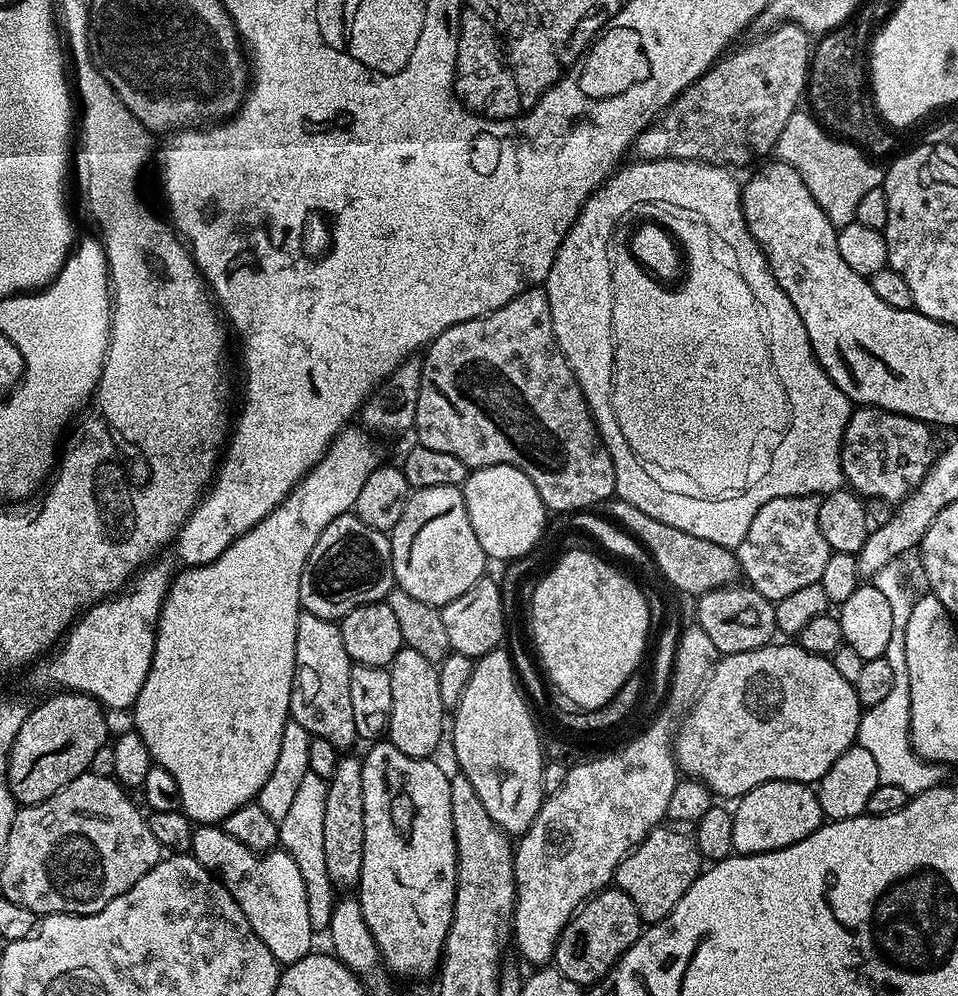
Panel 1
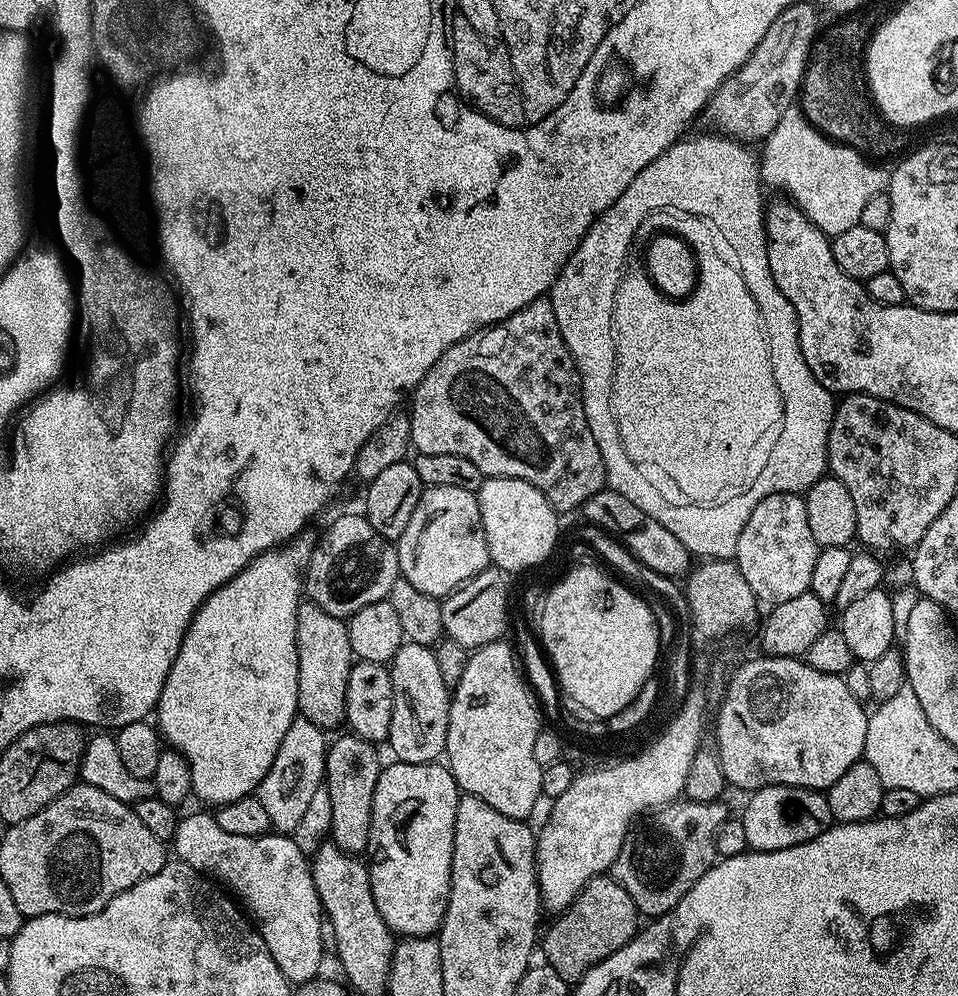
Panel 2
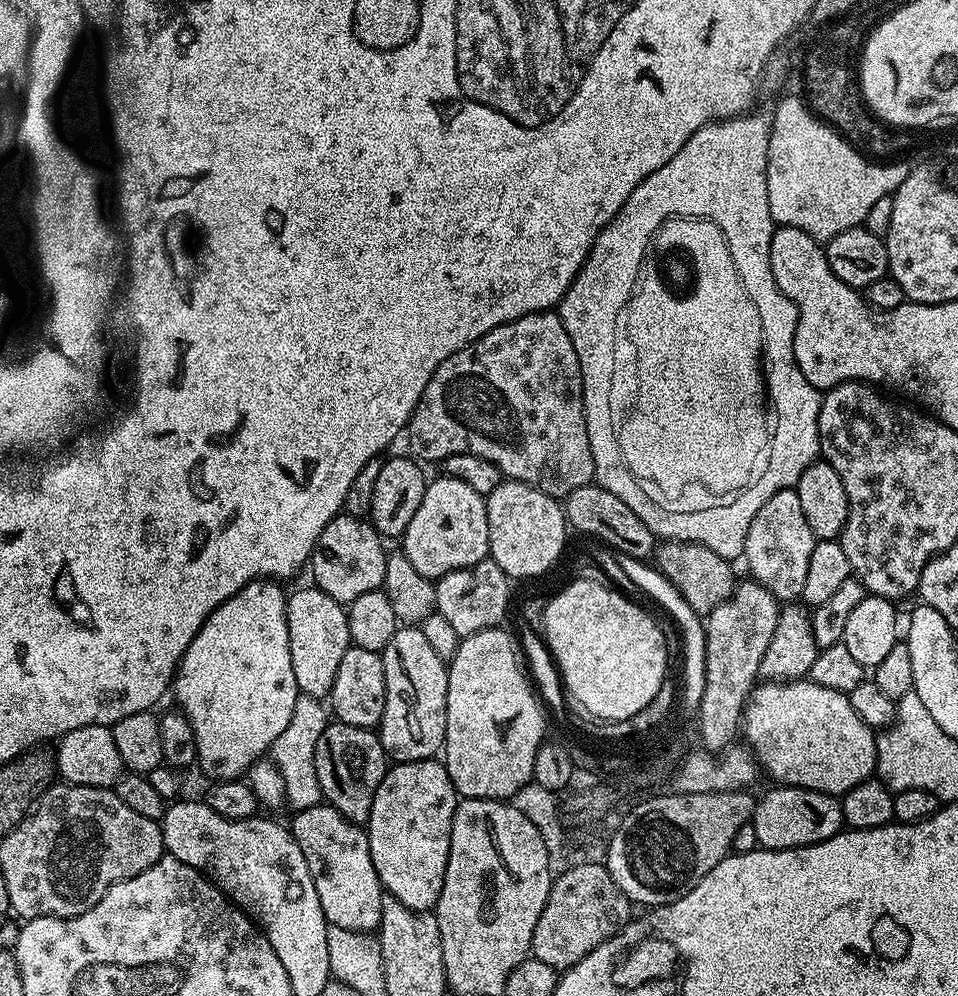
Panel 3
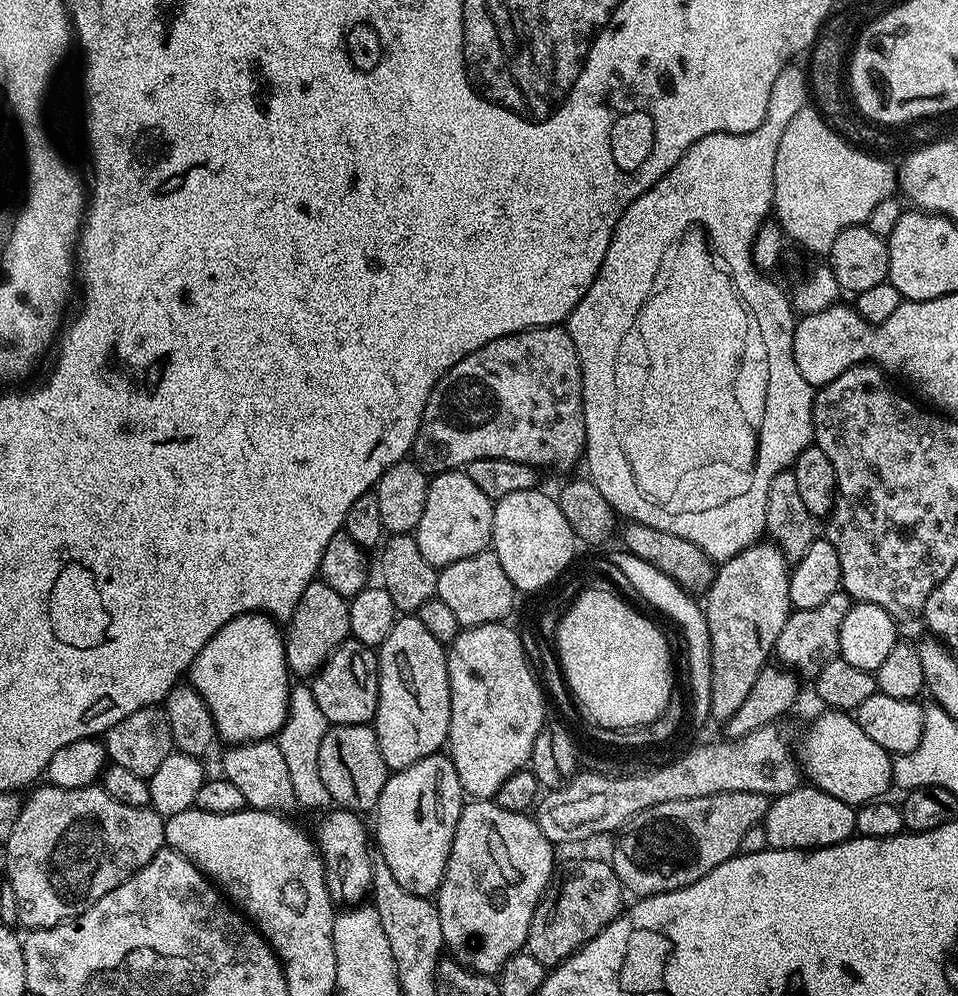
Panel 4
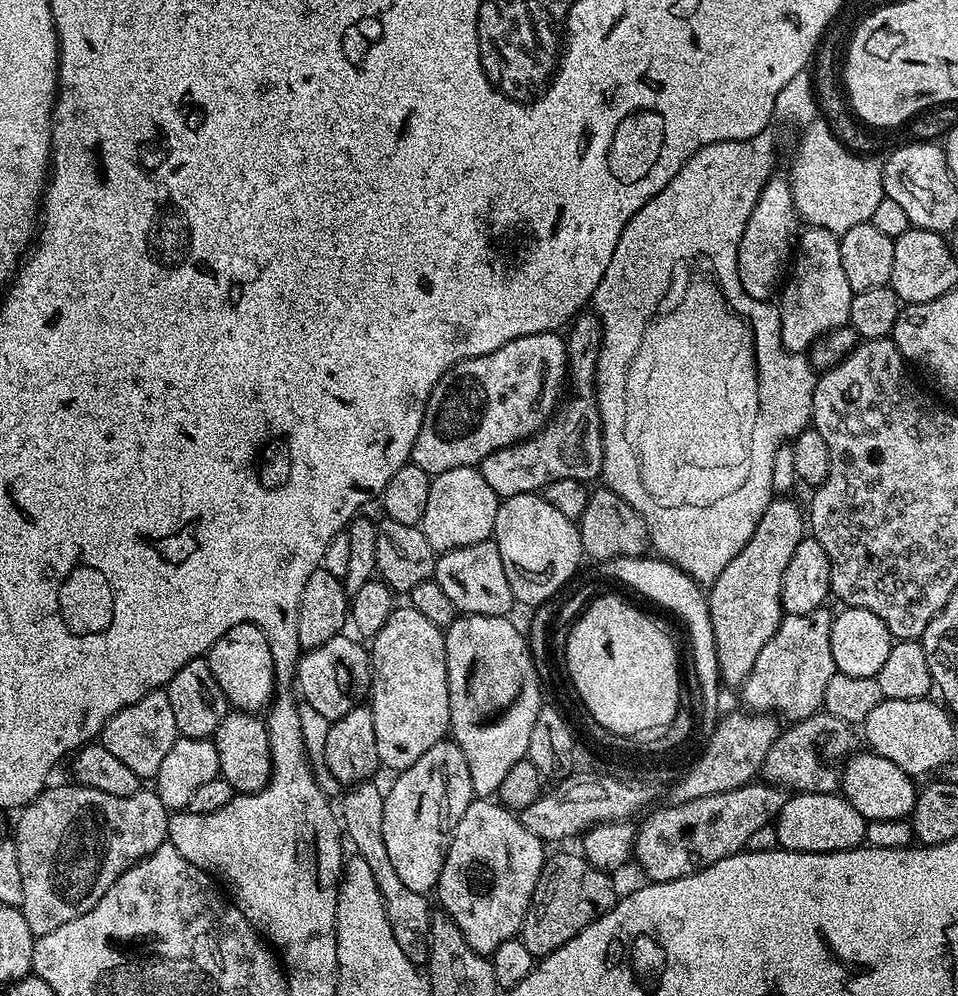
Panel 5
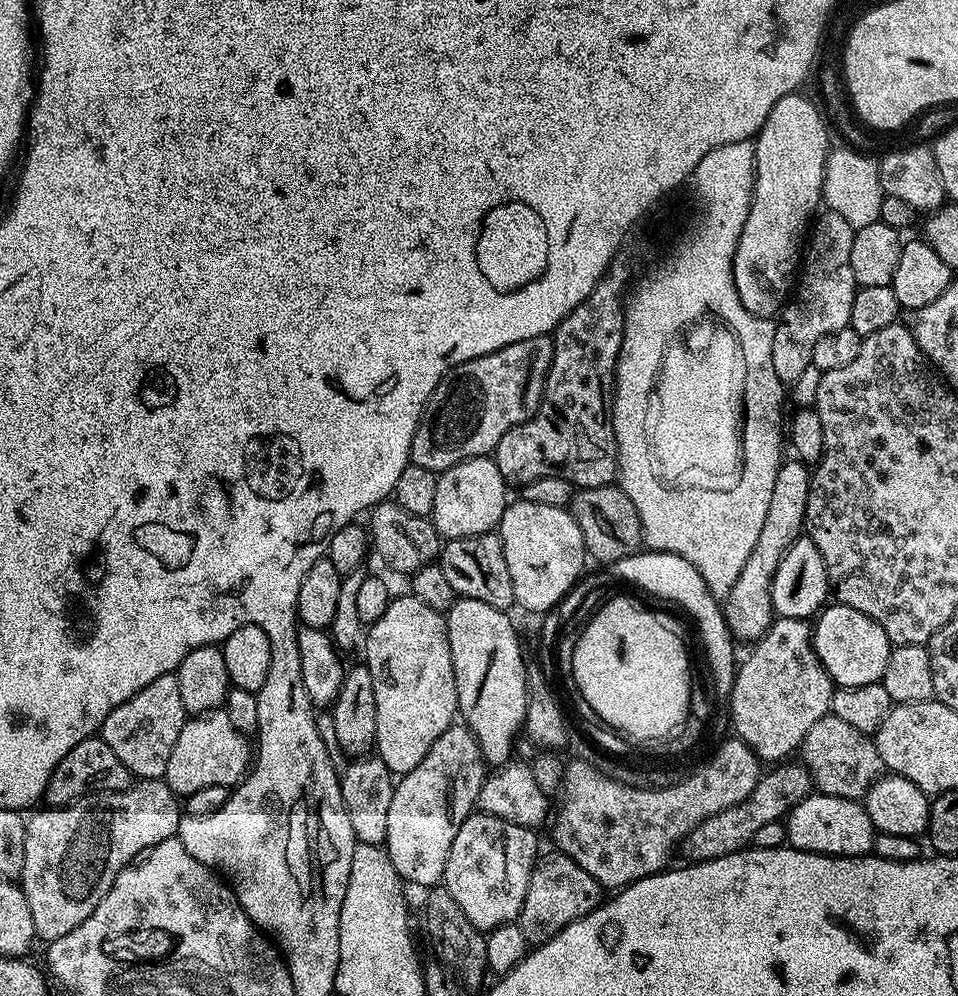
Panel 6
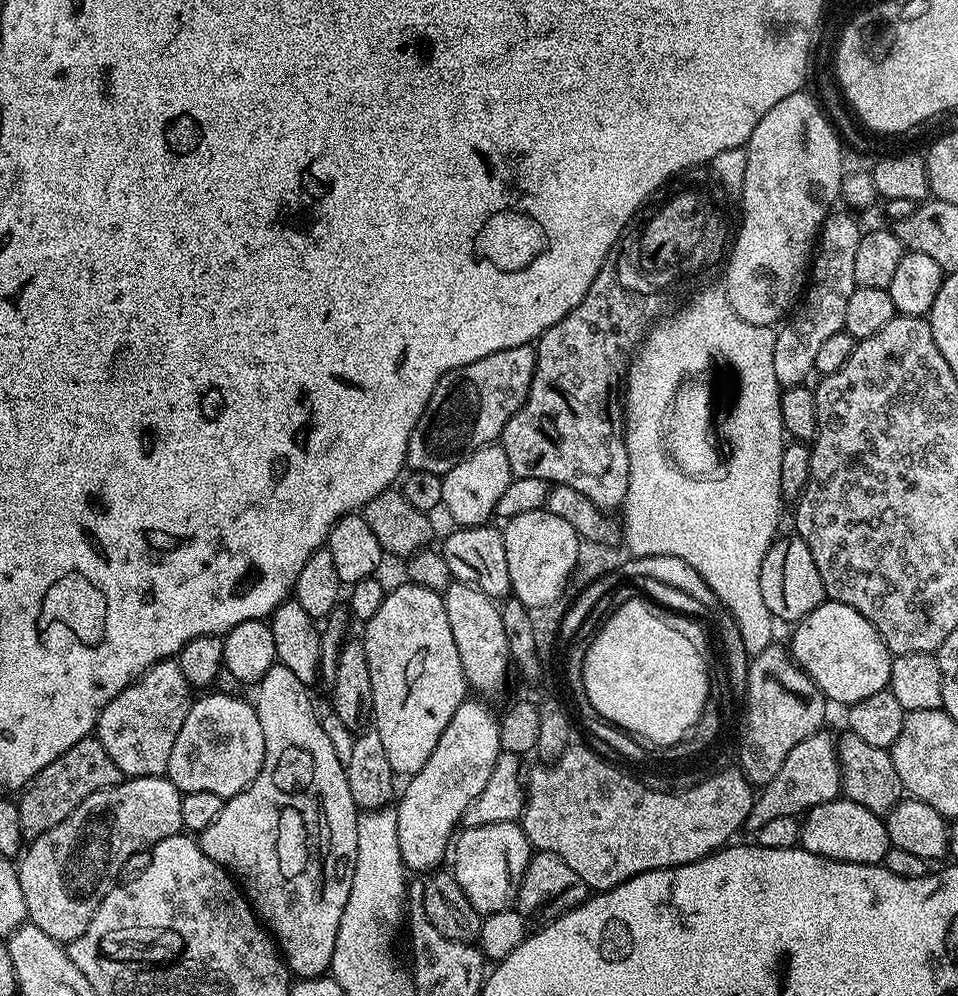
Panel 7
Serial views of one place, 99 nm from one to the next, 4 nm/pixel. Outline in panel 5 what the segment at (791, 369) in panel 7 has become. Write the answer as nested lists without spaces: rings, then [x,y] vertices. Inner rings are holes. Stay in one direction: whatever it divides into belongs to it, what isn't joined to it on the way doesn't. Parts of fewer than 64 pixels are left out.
[[[822,227],[803,229],[797,237],[794,259],[778,296],[783,345],[789,352],[802,354],[829,332],[845,327],[852,294],[850,282],[843,272],[839,237]]]

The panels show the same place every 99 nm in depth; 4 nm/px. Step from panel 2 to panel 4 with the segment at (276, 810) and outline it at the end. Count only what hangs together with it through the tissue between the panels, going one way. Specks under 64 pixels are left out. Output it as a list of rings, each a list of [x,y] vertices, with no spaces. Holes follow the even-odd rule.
[[[304,682],[293,683],[288,694],[288,716],[280,727],[278,743],[282,750],[282,759],[290,773],[290,786],[294,790],[294,798],[299,807],[324,810],[332,804],[330,790],[326,790],[326,785],[322,783],[322,774],[318,774],[318,746],[322,746],[322,738],[329,727],[318,702],[314,702],[311,687]]]

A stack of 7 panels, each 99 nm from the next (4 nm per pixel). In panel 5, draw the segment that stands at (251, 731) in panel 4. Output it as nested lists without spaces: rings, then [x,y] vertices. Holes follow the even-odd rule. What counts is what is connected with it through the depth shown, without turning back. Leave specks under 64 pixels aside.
[[[239,624],[226,630],[226,634],[214,642],[206,659],[214,678],[218,678],[218,686],[222,686],[222,694],[226,694],[233,709],[256,714],[269,707],[276,688],[274,662],[270,658],[266,634],[262,634],[258,626]]]

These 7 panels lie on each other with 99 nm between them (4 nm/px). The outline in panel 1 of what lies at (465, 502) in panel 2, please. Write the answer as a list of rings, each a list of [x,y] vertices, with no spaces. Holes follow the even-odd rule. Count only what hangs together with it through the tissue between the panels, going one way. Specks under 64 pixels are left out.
[[[426,486],[415,489],[408,497],[406,510],[402,510],[402,518],[398,518],[398,522],[392,527],[390,539],[395,587],[413,598],[434,605],[435,608],[441,609],[445,604],[454,602],[458,594],[466,594],[466,590],[470,590],[470,586],[474,586],[474,582],[485,575],[486,557],[482,545],[478,543],[478,534],[474,534],[474,526],[470,526],[464,494],[460,488]]]

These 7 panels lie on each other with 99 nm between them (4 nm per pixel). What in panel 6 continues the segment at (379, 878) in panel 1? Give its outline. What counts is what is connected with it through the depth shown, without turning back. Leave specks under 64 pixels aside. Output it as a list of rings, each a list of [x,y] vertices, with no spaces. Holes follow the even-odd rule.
[[[453,723],[430,746],[430,754],[395,781],[394,798],[386,818],[388,857],[401,880],[409,885],[421,884],[424,890],[444,879],[454,834],[477,807],[476,799],[484,785],[486,761],[474,734],[463,723]]]

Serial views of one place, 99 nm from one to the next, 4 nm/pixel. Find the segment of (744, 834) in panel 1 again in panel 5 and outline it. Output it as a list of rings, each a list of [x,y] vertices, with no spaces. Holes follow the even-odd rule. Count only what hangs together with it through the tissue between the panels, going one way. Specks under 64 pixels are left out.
[[[802,792],[785,799],[775,821],[778,845],[785,852],[845,852],[861,847],[867,823],[854,806],[836,792]]]

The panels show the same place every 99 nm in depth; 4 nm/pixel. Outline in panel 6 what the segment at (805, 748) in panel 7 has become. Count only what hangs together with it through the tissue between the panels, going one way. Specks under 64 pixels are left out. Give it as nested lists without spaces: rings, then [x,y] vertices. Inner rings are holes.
[[[780,762],[769,767],[772,769],[769,772],[767,769],[761,775],[758,786],[754,786],[750,798],[746,798],[742,802],[738,802],[738,806],[730,806],[730,810],[722,810],[710,818],[706,818],[698,826],[694,826],[694,830],[682,844],[682,848],[688,851],[687,859],[699,862],[740,852],[751,845],[754,833],[760,827],[775,820],[783,821],[791,808],[805,800],[814,788],[812,776],[804,769],[803,763],[792,763]]]

